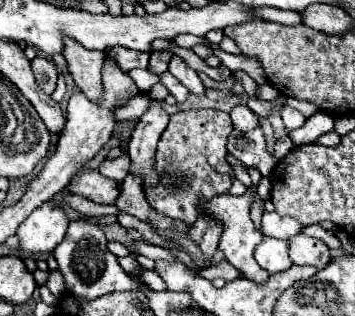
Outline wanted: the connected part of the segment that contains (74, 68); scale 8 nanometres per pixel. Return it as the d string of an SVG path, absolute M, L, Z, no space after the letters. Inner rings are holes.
M64 37L64 59L68 63L68 71L74 83L86 93L88 99L96 101L102 95L102 67L104 67L104 53L90 51L76 43L70 37Z

